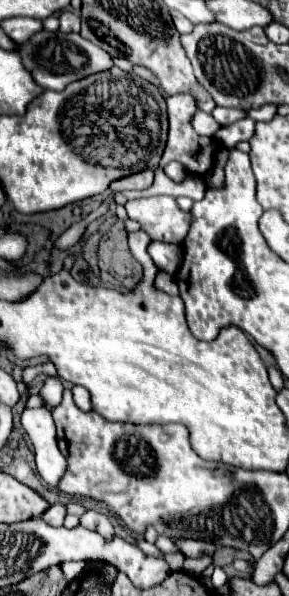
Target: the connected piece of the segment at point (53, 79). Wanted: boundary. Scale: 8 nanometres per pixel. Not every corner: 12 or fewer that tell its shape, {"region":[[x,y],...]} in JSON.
{"region":[[40,30],[18,44],[46,90],[108,70],[112,56],[80,34]]}

